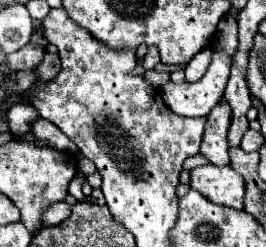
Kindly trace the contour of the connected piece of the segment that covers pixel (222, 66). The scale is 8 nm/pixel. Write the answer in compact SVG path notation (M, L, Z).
M213 52L211 64L199 82L163 86L165 104L179 116L207 116L211 108L221 100L229 80L231 58L225 52Z

